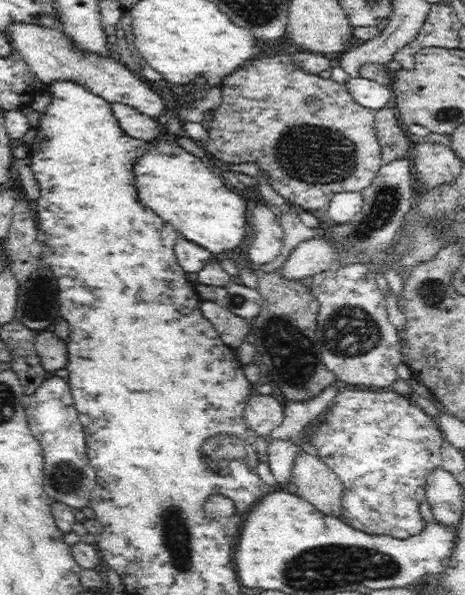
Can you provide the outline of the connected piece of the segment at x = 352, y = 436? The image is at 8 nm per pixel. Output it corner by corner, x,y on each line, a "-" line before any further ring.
345,390
337,393
334,402
324,413
322,420
318,422
317,431
310,433
311,441
318,451
319,458
330,467
342,480
344,493
342,493
342,520
350,524
358,531
364,531
370,535
388,535
396,539
406,539
413,535
418,535
426,525
419,510
419,504
426,500
425,483
426,477
430,476
436,469
441,467
442,463
442,439
443,433
440,431
436,420
426,414
420,407
414,405
406,395
396,392
369,390

